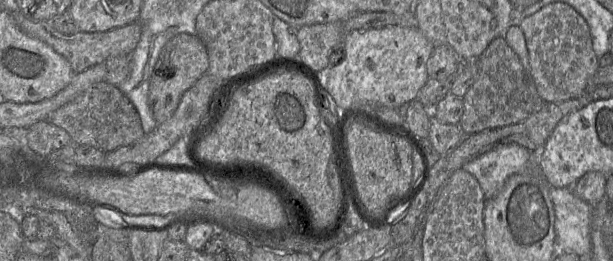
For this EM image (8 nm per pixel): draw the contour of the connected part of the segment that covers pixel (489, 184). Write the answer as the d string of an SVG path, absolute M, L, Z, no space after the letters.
M501 143L491 150L474 157L466 162L462 169L472 174L480 184L486 200L496 196L504 187L507 179L513 174L530 171L532 174L539 174L539 163L542 148L529 151L516 143Z

